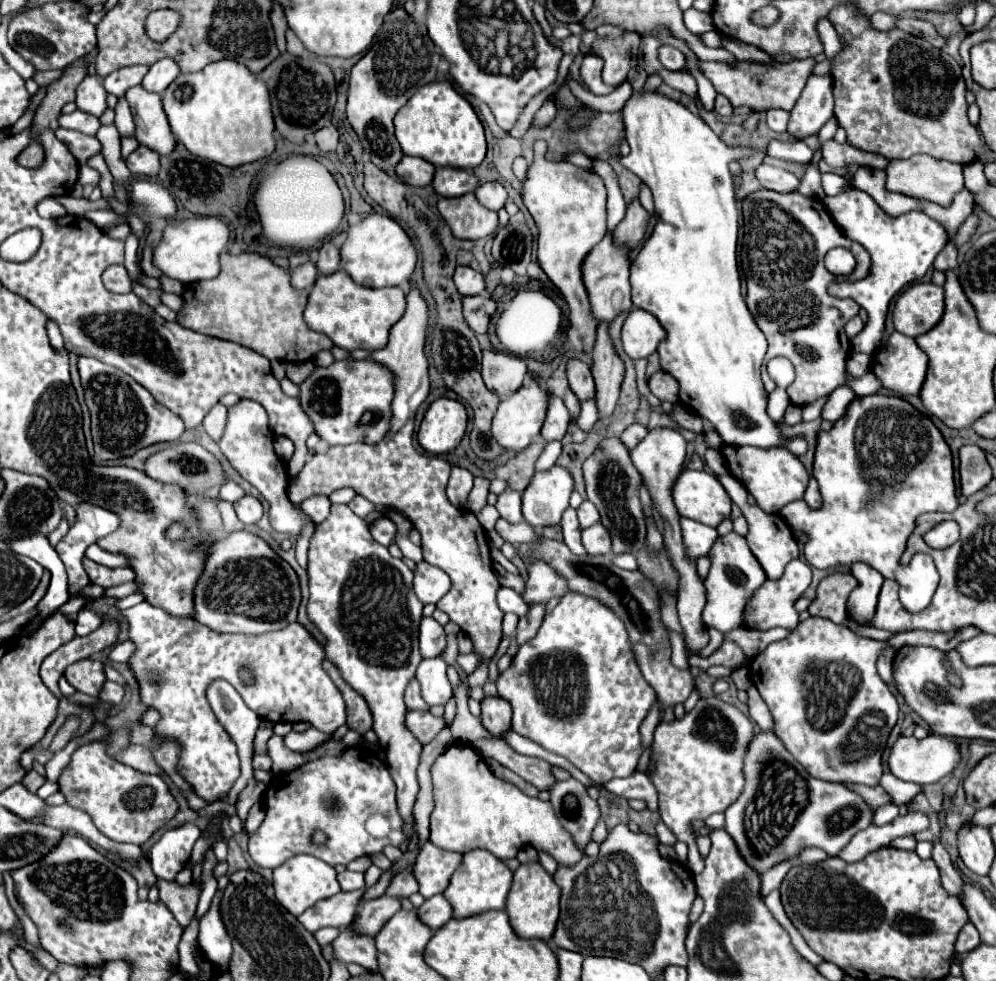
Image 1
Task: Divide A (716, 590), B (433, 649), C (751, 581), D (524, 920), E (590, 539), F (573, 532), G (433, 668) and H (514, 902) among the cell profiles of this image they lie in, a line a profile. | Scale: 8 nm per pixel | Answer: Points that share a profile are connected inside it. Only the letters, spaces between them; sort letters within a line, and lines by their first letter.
A C
B
D H
E
F
G

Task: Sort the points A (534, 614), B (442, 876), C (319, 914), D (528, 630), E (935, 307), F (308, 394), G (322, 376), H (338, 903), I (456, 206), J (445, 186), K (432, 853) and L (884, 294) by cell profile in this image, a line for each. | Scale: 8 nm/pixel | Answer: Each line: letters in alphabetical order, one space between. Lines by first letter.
A D
B K
C H
E
F G
I
J
L

